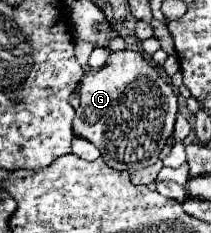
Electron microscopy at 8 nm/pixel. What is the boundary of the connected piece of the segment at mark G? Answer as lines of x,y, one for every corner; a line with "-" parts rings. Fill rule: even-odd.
124,49
116,51
108,57
104,67
90,69
80,81
80,107
76,109
76,117
72,123
72,131
78,137
94,143
108,165
120,171
134,173
158,161
160,151
166,145
166,139
174,131
174,121
178,113
178,101
174,89
162,79
156,67
152,67
140,53

